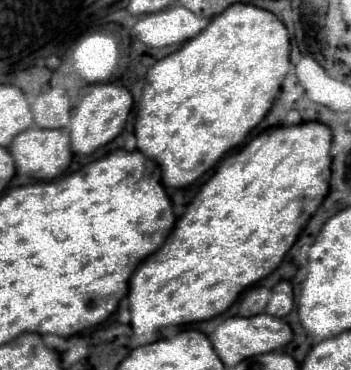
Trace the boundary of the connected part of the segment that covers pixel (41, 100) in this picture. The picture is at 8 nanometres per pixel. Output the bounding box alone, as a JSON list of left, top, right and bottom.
[32,87,70,127]

